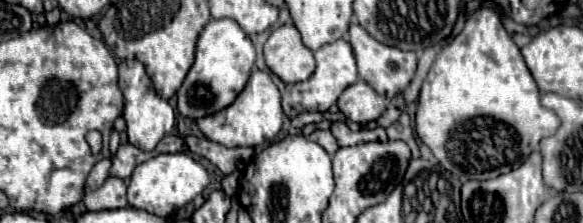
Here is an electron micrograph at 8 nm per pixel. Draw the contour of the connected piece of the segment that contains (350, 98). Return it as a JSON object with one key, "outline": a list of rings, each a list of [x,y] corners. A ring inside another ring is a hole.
{"outline":[[[359,79],[341,93],[337,107],[347,119],[357,123],[367,123],[367,121],[377,121],[381,117],[381,113],[387,107],[387,99],[375,93],[371,85]]]}

